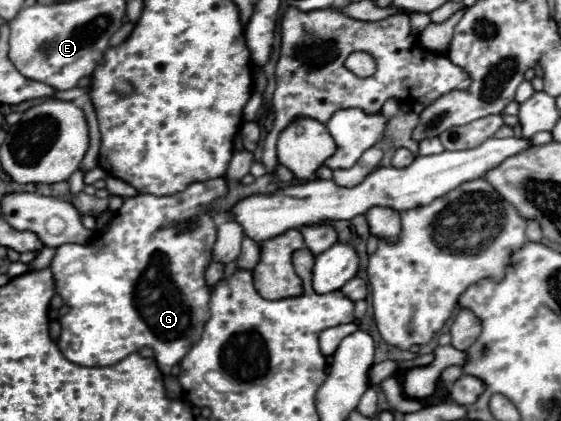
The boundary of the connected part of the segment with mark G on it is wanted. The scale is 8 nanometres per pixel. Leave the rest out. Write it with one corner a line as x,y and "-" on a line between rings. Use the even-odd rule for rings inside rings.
224,178
190,184
186,192
174,196
138,194
126,198
122,208
112,216
108,230
98,234
92,244
64,244
58,246
52,258
52,272
56,278
56,292
62,296
70,312
60,318
62,334
58,340
60,352
80,366
112,366
132,352
150,346
162,374
170,374
182,356
202,336
202,324
210,318
208,300
210,288
204,282
204,270
210,262
210,246
216,240
216,228
206,206
226,194
-
196,218
198,226
192,232
180,232
184,222

